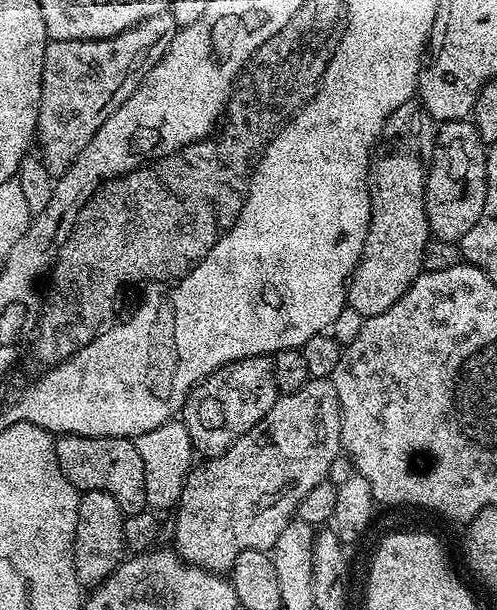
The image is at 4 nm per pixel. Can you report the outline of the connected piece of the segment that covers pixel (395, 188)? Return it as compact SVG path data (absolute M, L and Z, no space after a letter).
M411 101L390 114L371 154L368 237L346 289L347 304L363 317L392 309L423 272L424 249L432 238L426 216L426 173L435 142L435 119L421 103Z

